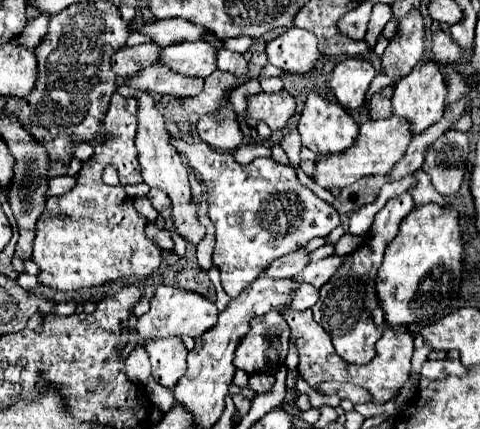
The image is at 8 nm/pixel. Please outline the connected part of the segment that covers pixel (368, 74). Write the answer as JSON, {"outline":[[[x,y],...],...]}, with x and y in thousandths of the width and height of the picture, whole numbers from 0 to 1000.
{"outline":[[[723,133],[715,147],[702,147],[681,189],[681,203],[719,254],[740,259],[760,240],[760,217],[777,179],[781,156],[769,142]]]}

